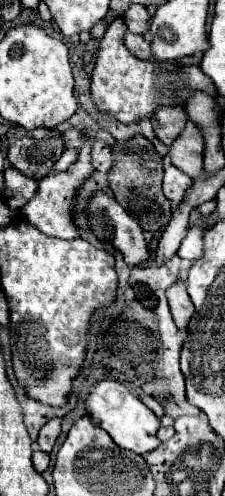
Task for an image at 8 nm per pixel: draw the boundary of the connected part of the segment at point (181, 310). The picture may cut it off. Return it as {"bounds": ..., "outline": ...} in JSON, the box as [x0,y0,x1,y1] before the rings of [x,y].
{"bounds":[166,281,194,329],"outline":[[[182,281],[174,283],[166,291],[166,297],[168,297],[168,305],[170,305],[170,311],[172,311],[176,327],[178,329],[186,329],[188,321],[192,317],[192,311],[194,311],[194,305],[192,305],[188,293],[186,293],[186,285]]]}

